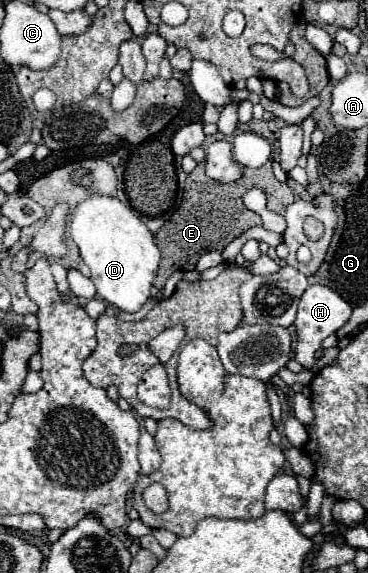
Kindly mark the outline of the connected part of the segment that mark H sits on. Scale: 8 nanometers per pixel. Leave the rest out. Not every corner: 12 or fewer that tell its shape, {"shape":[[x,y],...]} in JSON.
{"shape":[[310,285],[298,307],[296,361],[310,371],[320,343],[352,315],[330,287]]}

